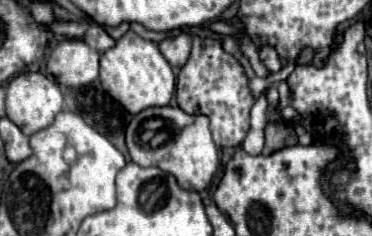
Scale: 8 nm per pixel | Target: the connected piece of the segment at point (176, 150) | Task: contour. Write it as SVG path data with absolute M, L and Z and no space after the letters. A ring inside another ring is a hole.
M163 106L163 108L147 108L137 114L125 129L125 142L129 148L129 154L133 158L135 164L139 166L157 166L163 172L169 172L177 178L177 182L181 184L181 188L187 190L205 190L213 178L213 174L217 172L219 166L219 148L213 142L211 136L211 128L209 128L209 118L203 114L187 114L185 110L181 110L179 106ZM159 116L163 120L169 120L173 124L173 136L169 142L161 144L159 148L149 148L149 146L141 146L137 140L137 131L144 120Z

